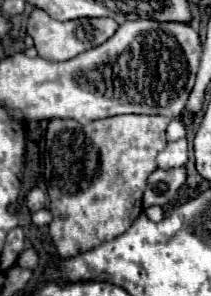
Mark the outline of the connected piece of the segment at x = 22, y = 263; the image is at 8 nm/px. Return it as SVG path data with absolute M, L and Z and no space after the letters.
M26 249L26 251L22 251L20 257L18 257L18 261L16 261L18 267L26 267L26 269L36 269L38 263L40 263L40 257L38 257L36 249Z

